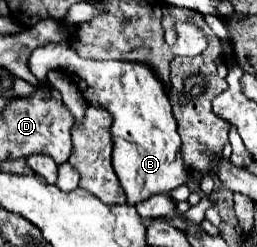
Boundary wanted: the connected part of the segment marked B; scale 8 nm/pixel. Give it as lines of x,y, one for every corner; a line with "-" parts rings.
59,41
37,47
31,53
29,69
39,79
39,85
45,85
49,69
67,73
77,87
83,89
89,105
103,107
113,115
113,169
127,195
127,203
135,205
153,193
169,193
177,185
189,181
189,171
179,153
181,139
171,113
165,83
153,67
137,61
81,59
69,41

